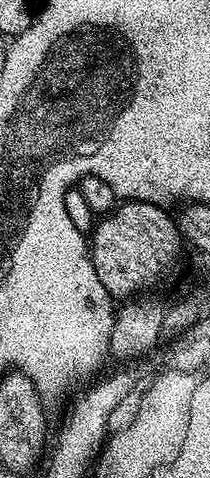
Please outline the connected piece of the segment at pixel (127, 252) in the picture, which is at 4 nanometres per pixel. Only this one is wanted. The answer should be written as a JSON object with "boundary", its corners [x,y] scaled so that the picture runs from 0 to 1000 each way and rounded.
{"boundary":[[[590,418],[552,427],[548,435],[505,452],[476,452],[452,464],[452,477],[424,490],[424,519],[433,548],[462,567],[462,584],[514,609],[533,623],[624,626],[648,619],[657,605],[714,607],[748,592],[748,573],[771,554],[795,554],[795,536],[833,531],[843,500],[805,473],[838,460],[819,448],[767,429],[733,429],[705,421]]]}

